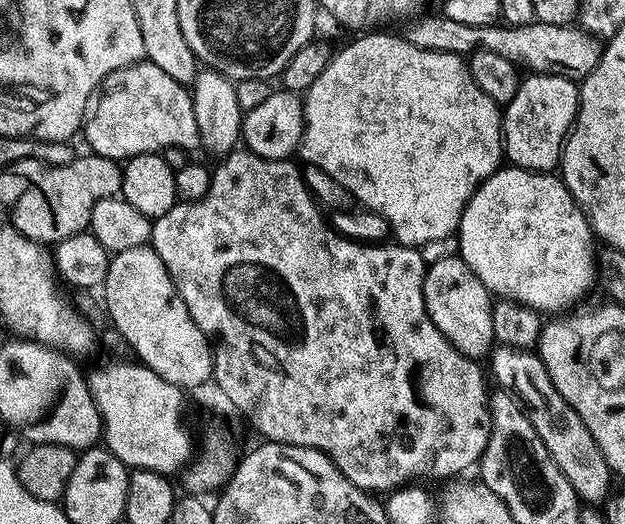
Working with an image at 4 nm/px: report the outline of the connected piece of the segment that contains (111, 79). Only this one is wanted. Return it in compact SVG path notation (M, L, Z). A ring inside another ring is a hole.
M148 61L115 69L115 73L105 78L103 90L92 108L91 117L86 118L83 130L94 155L102 155L118 161L143 153L161 153L166 147L180 147L182 151L192 153L202 146L199 126L196 124L195 112L192 108L192 94L187 90L186 84L175 81L175 77L163 73L159 65Z

